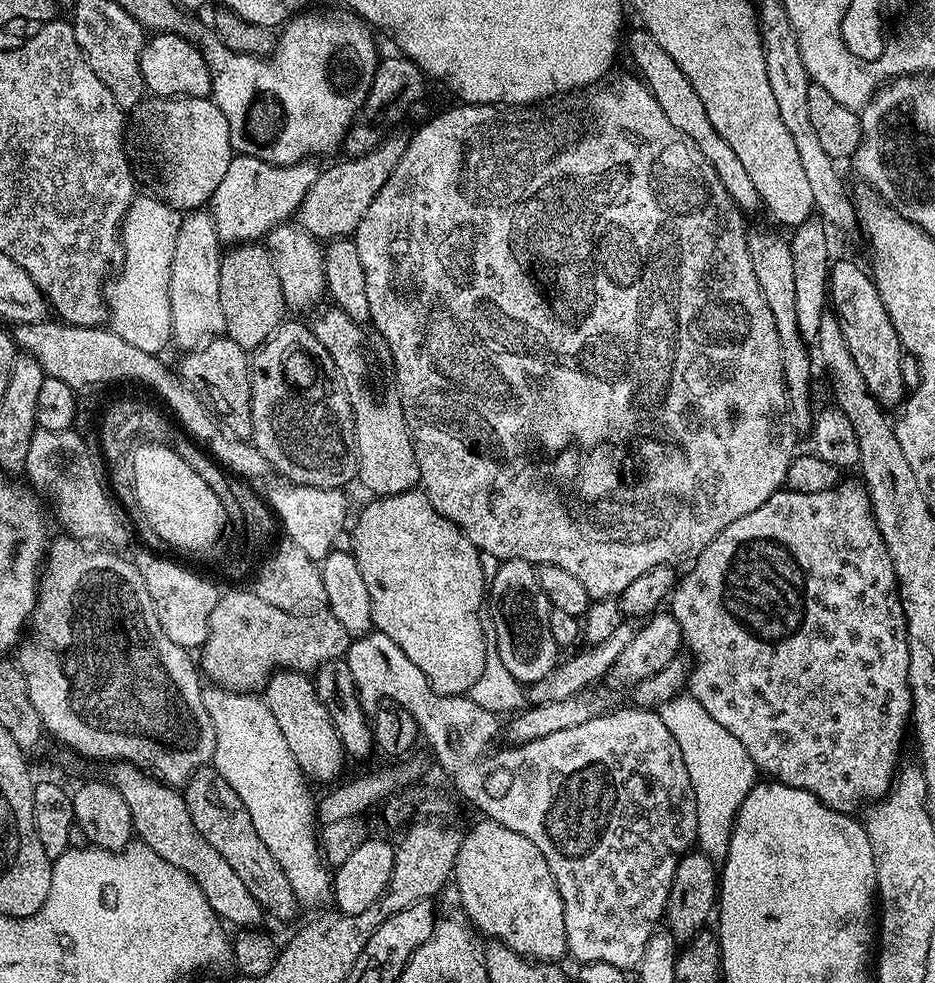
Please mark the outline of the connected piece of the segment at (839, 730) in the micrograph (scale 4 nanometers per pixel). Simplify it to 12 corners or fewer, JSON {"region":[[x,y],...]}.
{"region":[[863,483],[778,491],[670,593],[686,688],[852,814],[912,695]]}

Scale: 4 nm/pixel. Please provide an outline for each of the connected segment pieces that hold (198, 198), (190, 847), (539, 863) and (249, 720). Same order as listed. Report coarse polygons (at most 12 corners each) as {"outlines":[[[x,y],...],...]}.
{"outlines":[[[156,98],[134,140],[157,197],[205,207],[234,155],[225,114]],[[117,763],[133,833],[202,890],[221,921],[266,913],[198,834],[183,795]],[[464,832],[463,915],[533,962],[568,952],[562,898],[530,838]],[[205,687],[212,764],[301,905],[332,895],[317,801],[270,706]]]}

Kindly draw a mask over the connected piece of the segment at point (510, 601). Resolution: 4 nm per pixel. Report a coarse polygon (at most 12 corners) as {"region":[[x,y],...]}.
{"region":[[505,560],[486,608],[500,661],[533,682],[558,663],[537,569]]}

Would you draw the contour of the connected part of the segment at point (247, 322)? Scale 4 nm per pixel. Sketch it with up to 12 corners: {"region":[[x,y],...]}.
{"region":[[263,243],[221,255],[227,339],[259,348],[286,305]]}

